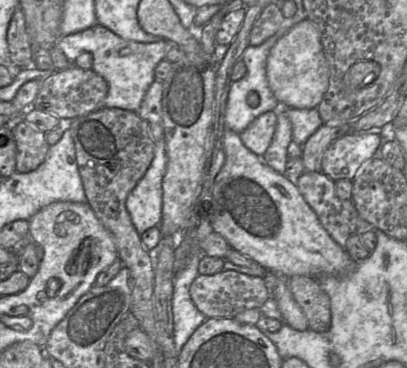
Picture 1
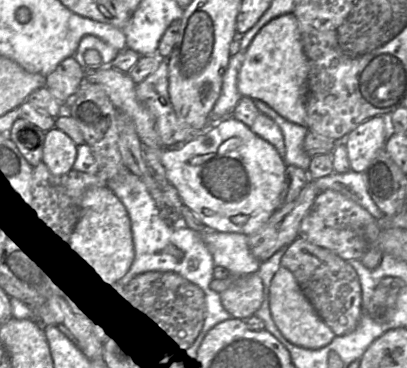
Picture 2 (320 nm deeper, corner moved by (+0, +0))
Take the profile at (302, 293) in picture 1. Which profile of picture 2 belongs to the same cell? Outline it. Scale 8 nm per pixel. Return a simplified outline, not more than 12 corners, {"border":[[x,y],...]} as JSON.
{"border":[[298,237],[280,262],[336,336],[356,329],[347,260]]}

